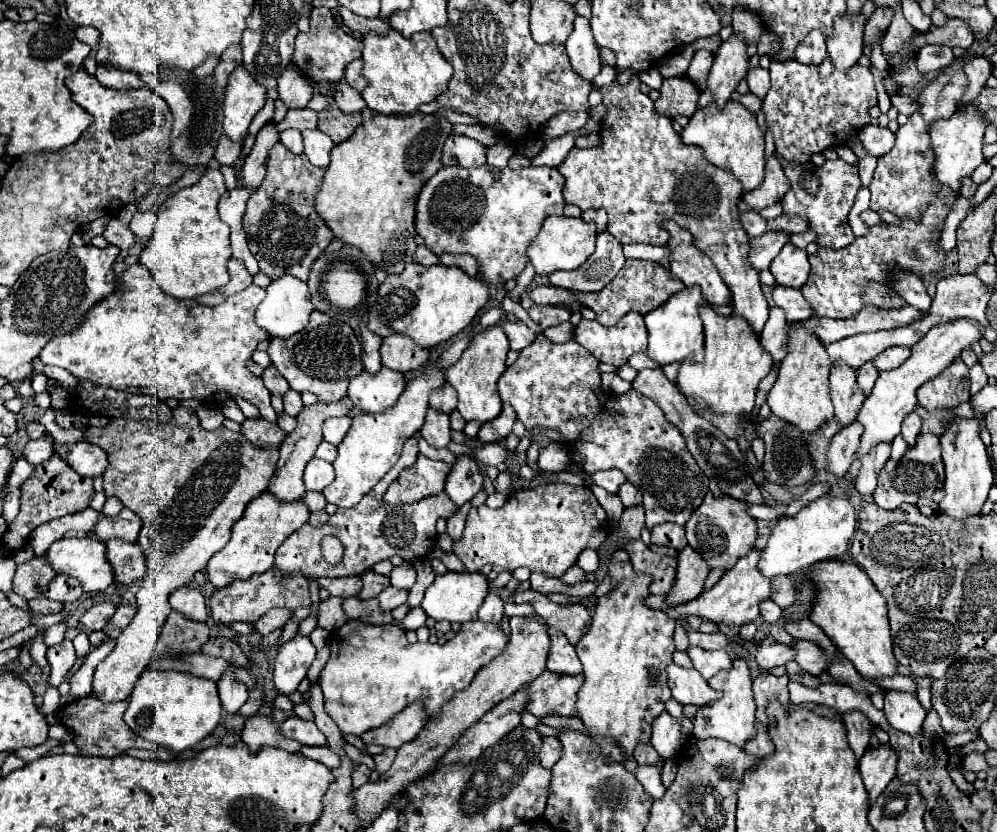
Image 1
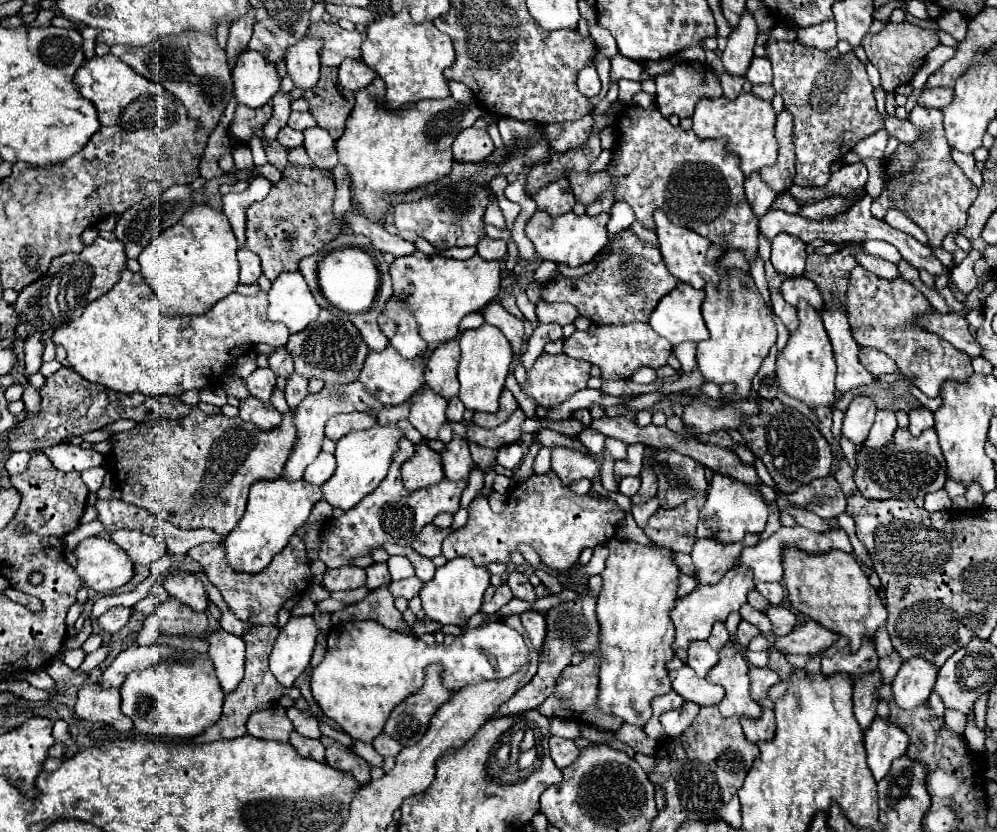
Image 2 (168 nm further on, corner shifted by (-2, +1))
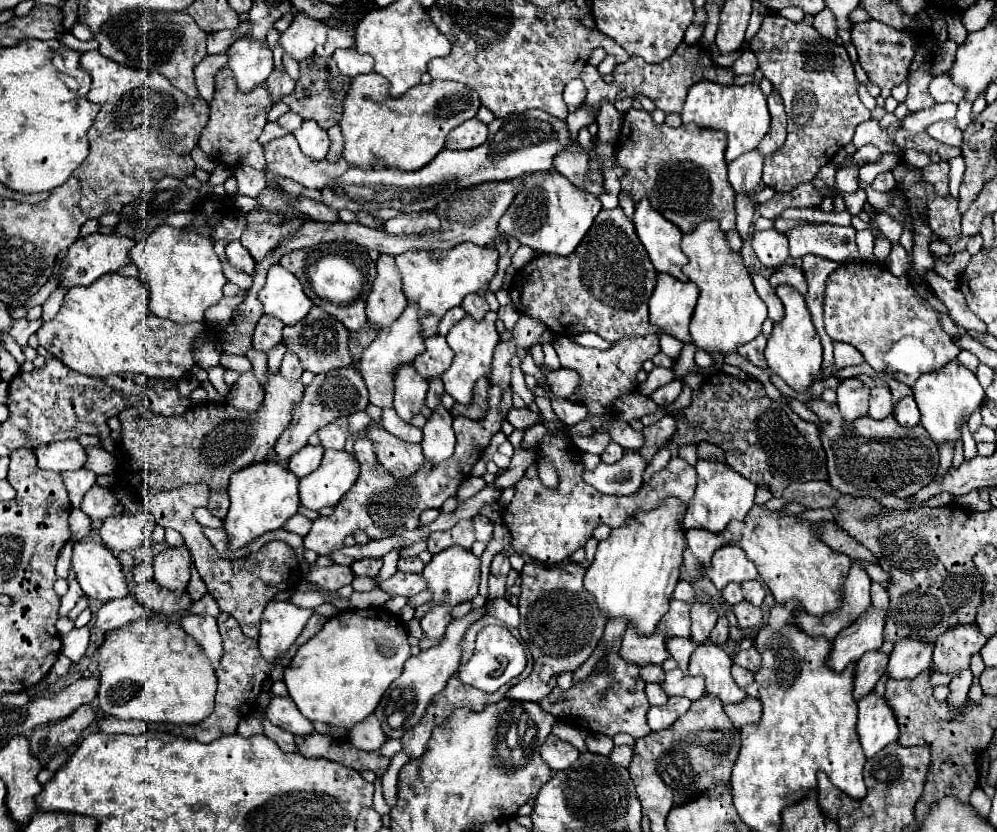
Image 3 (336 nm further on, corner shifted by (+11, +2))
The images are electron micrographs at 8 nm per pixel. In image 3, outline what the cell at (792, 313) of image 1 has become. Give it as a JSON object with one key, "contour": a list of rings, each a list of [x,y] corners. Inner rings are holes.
{"contour":[[[783,265],[783,267],[779,267],[779,269],[769,277],[769,281],[771,281],[773,287],[785,283],[785,285],[795,287],[801,295],[807,293],[807,281],[805,281],[805,277],[803,277],[801,267],[797,267],[797,265]]]}

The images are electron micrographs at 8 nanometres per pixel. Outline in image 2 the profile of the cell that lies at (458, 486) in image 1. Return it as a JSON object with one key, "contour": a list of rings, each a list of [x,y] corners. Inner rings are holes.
{"contour":[[[454,436],[446,448],[440,452],[442,456],[442,464],[444,464],[444,472],[446,478],[452,482],[468,482],[470,472],[476,468],[470,450],[468,450],[468,442],[462,440],[460,436]]]}

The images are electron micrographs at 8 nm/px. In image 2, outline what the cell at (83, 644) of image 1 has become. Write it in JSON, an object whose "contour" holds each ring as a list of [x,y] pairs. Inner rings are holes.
{"contour":[[[74,648],[74,650],[68,650],[68,652],[66,652],[64,662],[66,662],[70,668],[80,668],[84,656],[86,656],[86,652],[84,652],[82,648]]]}

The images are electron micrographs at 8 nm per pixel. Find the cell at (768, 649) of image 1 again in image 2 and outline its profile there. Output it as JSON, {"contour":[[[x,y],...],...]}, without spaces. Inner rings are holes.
{"contour":[[[804,614],[800,616],[800,624],[796,626],[796,632],[792,632],[792,636],[778,636],[772,644],[772,650],[780,652],[780,654],[818,654],[824,648],[828,648],[828,644],[834,644],[834,640],[838,638],[838,634],[828,632],[826,628],[820,628],[814,620],[810,620]]]}

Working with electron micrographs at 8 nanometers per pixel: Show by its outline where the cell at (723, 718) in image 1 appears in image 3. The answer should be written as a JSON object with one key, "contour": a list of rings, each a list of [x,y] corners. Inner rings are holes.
{"contour":[[[711,641],[695,647],[689,661],[689,673],[701,673],[707,693],[717,695],[723,703],[739,703],[747,695],[731,677],[731,657]]]}

